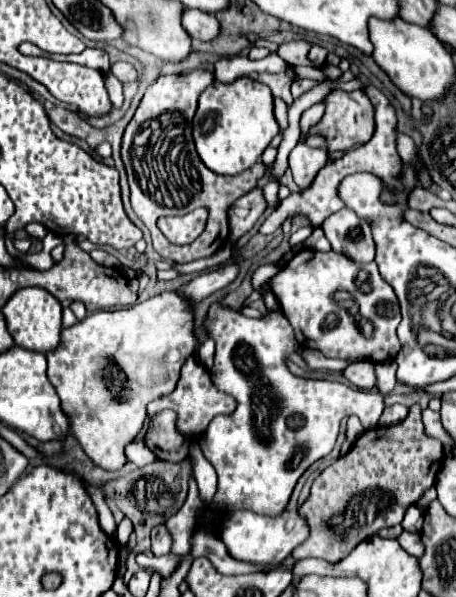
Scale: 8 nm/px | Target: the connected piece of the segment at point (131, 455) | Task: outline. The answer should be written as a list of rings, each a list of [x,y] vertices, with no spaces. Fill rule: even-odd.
[[[135,439],[135,443],[129,443],[129,445],[127,445],[127,459],[129,459],[131,463],[135,463],[137,467],[145,467],[145,465],[153,463],[157,457],[149,451],[149,447],[145,447],[143,441]]]

